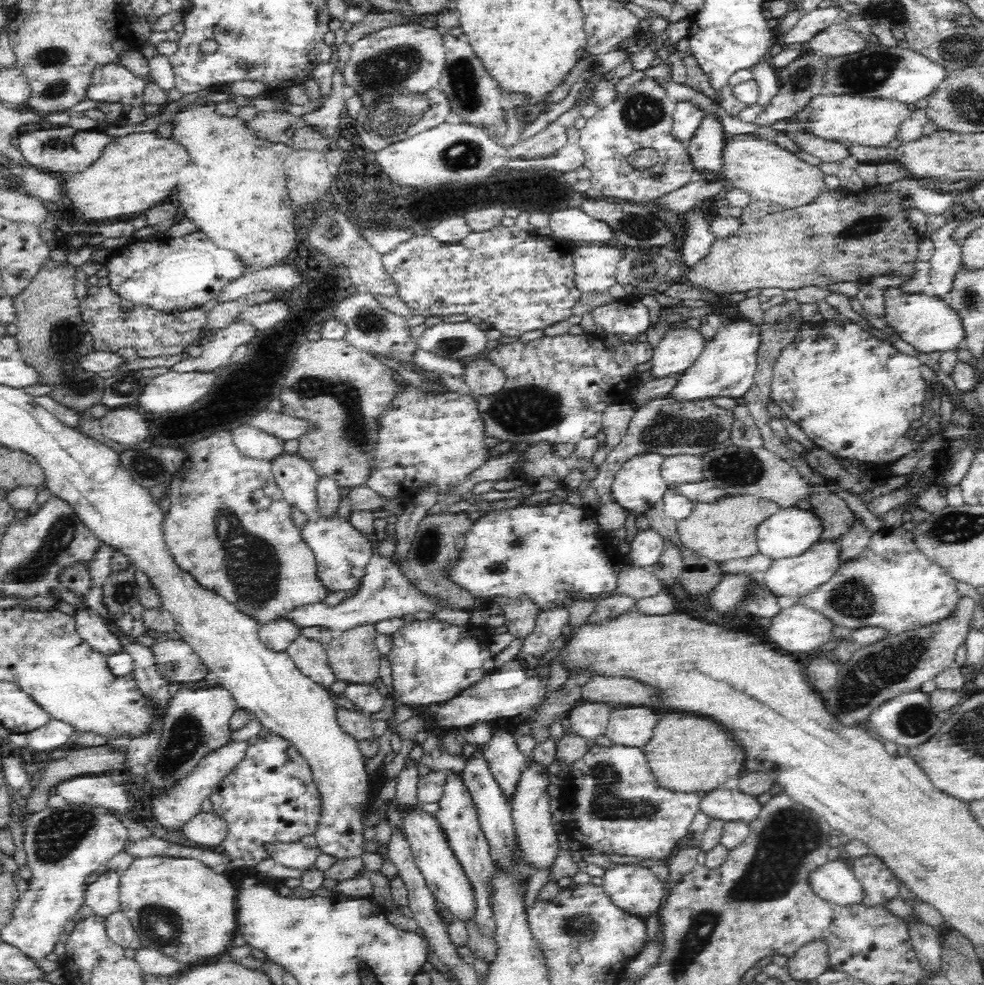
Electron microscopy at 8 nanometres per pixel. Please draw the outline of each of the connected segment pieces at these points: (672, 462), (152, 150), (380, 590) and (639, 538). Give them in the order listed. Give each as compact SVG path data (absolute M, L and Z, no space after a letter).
M677 454L663 457L660 474L668 489L682 483L702 482L701 458L699 455Z
M155 131L134 132L115 137L100 151L100 156L82 171L62 172L56 174L61 181L64 198L72 204L82 218L99 222L116 222L118 218L126 218L130 214L140 214L156 204L162 204L172 188L179 184L179 173L184 166L191 163L188 152L183 146L174 142L173 138L161 137Z
M352 510L348 517L349 523L356 527L366 540L371 542L372 554L365 566L365 574L357 587L357 592L353 596L343 600L335 606L328 606L324 602L315 602L297 606L290 611L281 614L279 618L290 620L302 628L312 628L312 626L326 626L335 634L340 634L345 630L354 628L364 623L376 623L380 620L392 619L393 617L406 618L407 614L415 614L419 611L437 611L437 605L431 598L426 598L419 593L419 590L411 585L411 582L400 570L400 565L394 563L389 556L384 556L378 552L378 534L372 525L374 522L373 512Z
M651 527L639 531L634 541L631 542L631 549L628 554L628 557L631 558L631 564L642 568L654 566L664 548L663 540L663 536L660 536Z

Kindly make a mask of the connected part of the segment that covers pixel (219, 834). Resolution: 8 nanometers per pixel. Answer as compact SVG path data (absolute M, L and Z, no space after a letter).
M200 809L181 826L181 830L189 841L218 849L228 836L228 823L214 809L208 812Z

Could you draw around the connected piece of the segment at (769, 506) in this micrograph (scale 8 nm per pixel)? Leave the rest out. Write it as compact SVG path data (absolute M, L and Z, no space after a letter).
M751 495L729 496L713 504L693 504L692 513L676 521L679 541L684 550L694 551L704 558L724 562L736 558L748 558L759 553L756 527L769 515L780 511L776 502L762 500Z

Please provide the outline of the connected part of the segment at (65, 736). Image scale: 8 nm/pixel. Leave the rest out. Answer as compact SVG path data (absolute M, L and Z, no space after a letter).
M50 719L44 726L35 728L27 732L27 746L32 750L52 750L52 748L60 748L66 742L69 742L72 731L75 728L67 722Z

